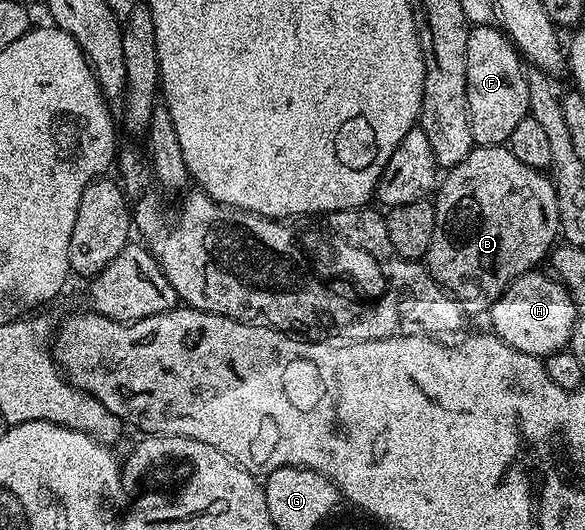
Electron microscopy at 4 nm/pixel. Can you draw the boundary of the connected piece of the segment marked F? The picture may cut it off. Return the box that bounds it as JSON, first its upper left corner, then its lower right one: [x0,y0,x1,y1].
[467,24,529,146]

